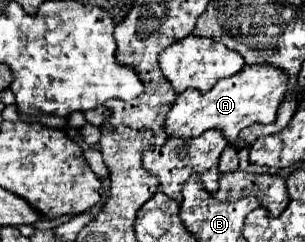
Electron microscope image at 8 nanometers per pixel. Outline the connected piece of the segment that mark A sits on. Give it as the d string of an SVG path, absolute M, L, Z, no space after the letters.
M257 64L257 66L243 66L239 74L233 74L231 78L219 80L209 92L199 92L195 88L189 88L181 92L167 116L165 130L169 136L179 138L193 138L209 128L223 130L225 138L229 142L237 140L237 134L255 124L271 124L275 122L277 108L285 98L285 92L289 88L289 76L271 64Z

